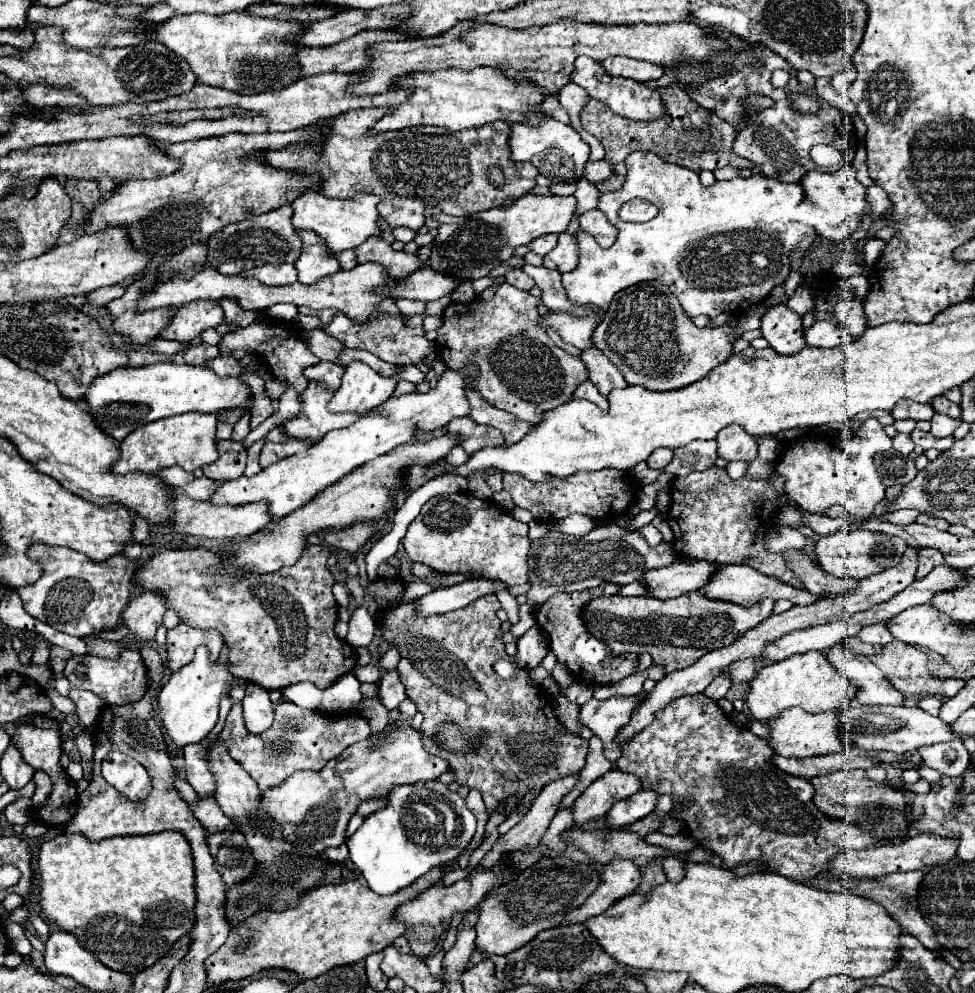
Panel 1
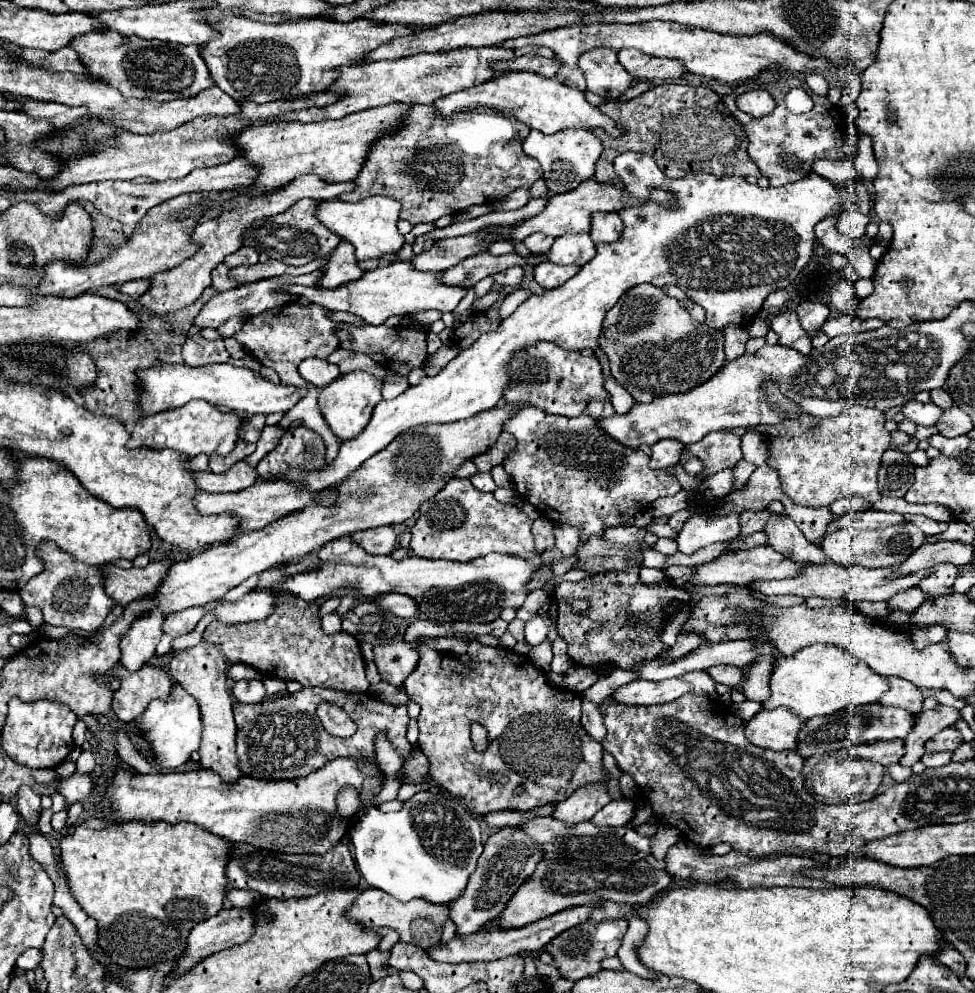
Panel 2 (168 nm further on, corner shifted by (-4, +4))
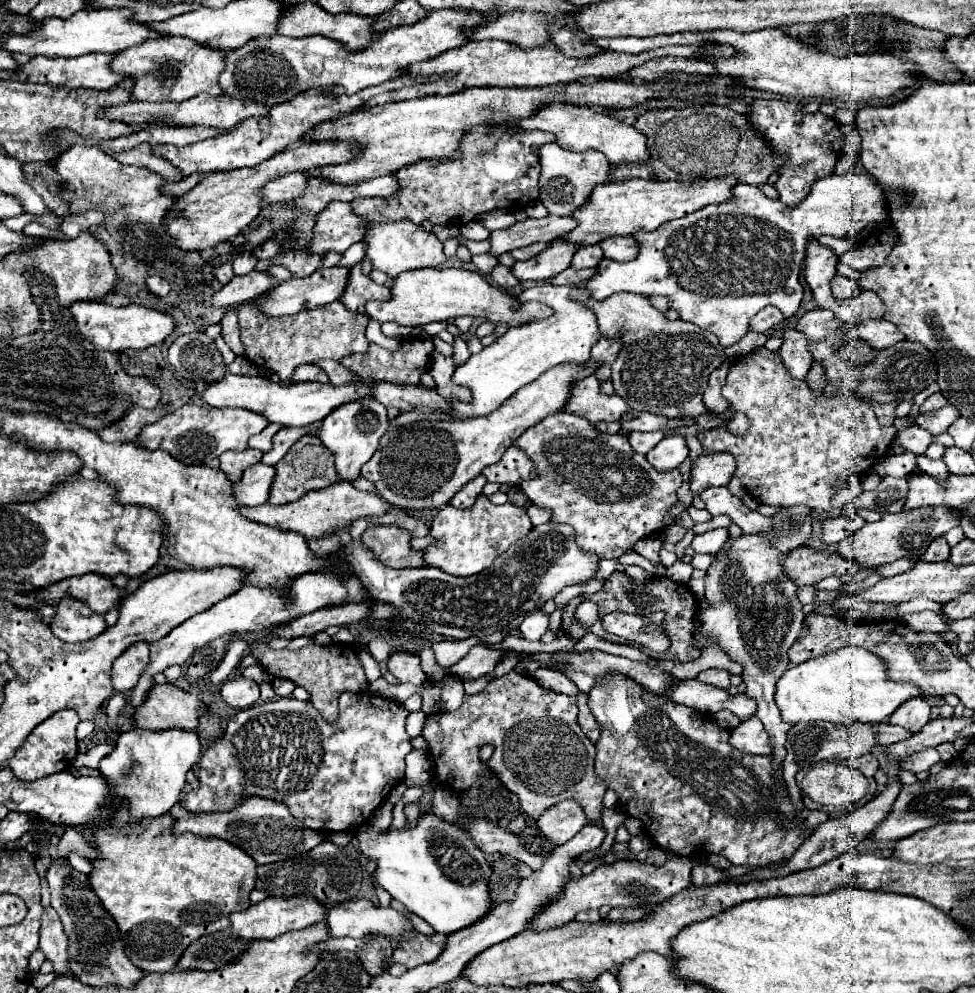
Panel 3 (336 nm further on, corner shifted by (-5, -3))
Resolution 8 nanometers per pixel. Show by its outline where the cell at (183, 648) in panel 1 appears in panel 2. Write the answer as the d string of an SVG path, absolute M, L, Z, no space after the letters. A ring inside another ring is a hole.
M201 640L197 646L187 648L187 650L177 650L171 652L171 662L169 662L169 672L173 680L183 684L183 688L189 690L199 702L201 714L203 714L203 742L199 748L201 760L199 764L207 770L213 770L221 776L223 782L233 784L237 782L243 772L237 766L237 756L235 756L235 722L233 722L233 710L231 704L233 700L229 698L229 688L227 688L227 662L223 654L216 645L209 644L207 640Z

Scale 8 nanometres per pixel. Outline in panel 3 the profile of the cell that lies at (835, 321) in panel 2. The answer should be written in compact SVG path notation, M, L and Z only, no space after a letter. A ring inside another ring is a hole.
M880 319L880 321L866 321L864 325L854 325L852 331L860 335L864 341L868 341L876 349L888 349L896 345L898 341L904 341L906 337L898 331L896 325Z

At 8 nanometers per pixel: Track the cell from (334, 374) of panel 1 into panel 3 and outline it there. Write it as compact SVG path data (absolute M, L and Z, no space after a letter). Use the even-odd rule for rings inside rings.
M308 363L308 365L300 365L300 367L296 367L296 371L292 373L290 381L292 381L292 383L300 383L300 381L318 381L318 383L328 383L328 375L326 375L322 369L318 369L316 365Z

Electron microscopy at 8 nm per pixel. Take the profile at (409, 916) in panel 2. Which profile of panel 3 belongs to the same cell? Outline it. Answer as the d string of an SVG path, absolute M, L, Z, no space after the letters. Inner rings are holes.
M368 899L348 901L328 911L328 935L330 937L354 937L384 935L400 941L404 929L412 929L412 923L392 907L376 907Z

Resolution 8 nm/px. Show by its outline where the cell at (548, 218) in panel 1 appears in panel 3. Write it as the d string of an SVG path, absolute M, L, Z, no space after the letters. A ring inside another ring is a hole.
M716 177L716 179L696 179L696 181L648 181L632 179L622 183L598 185L588 199L588 205L580 207L572 217L578 221L578 227L564 235L572 243L600 243L606 237L614 235L634 235L638 231L654 231L666 221L686 217L710 203L724 203L732 199L732 189L738 183L738 177Z

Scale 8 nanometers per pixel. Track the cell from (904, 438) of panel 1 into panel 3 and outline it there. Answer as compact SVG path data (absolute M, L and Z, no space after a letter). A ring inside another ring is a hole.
M912 425L898 433L896 443L902 445L906 451L912 451L914 455L922 455L928 449L928 445L932 443L932 435L924 429L920 429L918 425Z

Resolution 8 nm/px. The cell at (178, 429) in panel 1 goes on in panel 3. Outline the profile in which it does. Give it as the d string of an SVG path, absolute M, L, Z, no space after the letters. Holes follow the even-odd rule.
M186 403L162 421L148 425L140 433L138 443L150 451L164 449L184 465L202 465L206 459L220 457L224 451L244 451L248 447L248 439L260 433L268 423L270 421L266 417L248 409L204 409L196 403Z

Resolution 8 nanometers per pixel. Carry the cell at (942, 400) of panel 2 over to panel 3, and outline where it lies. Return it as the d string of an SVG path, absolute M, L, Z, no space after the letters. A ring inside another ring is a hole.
M938 391L938 393L934 393L934 395L930 395L922 405L920 405L920 413L928 413L928 411L936 411L936 409L940 409L940 407L944 407L948 401L946 401L946 397Z

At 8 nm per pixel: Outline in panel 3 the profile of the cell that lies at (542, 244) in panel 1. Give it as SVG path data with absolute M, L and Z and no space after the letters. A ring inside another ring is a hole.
M534 243L530 247L522 247L522 249L514 249L510 251L510 255L516 259L516 261L528 261L532 257L536 257L538 253L542 253L546 249L546 243Z

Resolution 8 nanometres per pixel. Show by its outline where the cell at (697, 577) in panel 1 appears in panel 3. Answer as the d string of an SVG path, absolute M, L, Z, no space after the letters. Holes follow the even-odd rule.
M802 545L794 549L786 559L784 559L784 569L796 581L796 585L816 585L820 579L836 575L856 575L864 567L858 565L852 559L840 557L838 551L826 549L826 551L816 551L808 545Z

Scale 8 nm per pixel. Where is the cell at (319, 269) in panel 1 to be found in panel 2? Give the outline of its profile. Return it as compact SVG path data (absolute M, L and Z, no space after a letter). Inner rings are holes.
M341 240L337 248L329 254L327 264L321 268L319 286L321 288L335 288L343 282L351 282L355 278L363 276L363 270L357 264L357 258L351 250L351 244L347 240Z

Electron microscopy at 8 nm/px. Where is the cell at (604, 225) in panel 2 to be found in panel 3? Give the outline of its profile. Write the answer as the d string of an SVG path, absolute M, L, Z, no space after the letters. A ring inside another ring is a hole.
M608 237L598 243L606 259L612 261L630 261L638 255L638 243L634 237Z

